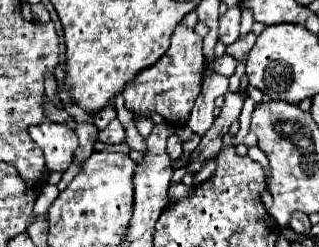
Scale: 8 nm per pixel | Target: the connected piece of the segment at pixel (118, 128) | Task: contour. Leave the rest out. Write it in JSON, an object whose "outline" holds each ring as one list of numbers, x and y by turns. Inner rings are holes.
{"outline":[[113,119,103,131,99,131,99,141,103,143,123,143,125,139,125,129,119,123,119,119]]}

